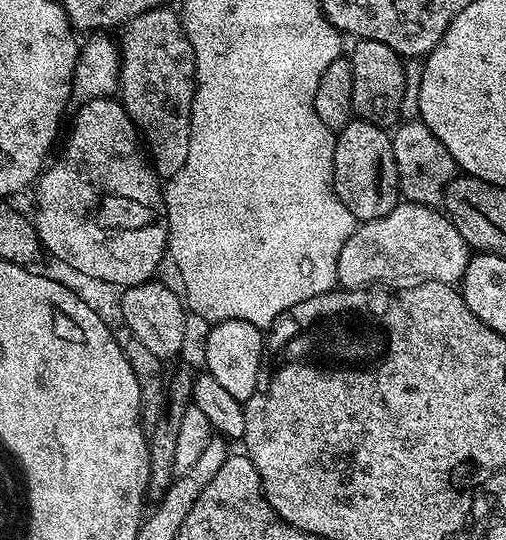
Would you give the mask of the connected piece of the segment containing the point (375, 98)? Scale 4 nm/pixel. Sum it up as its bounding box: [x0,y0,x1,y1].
[347,39,407,128]

